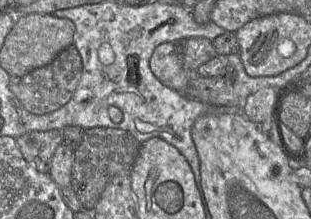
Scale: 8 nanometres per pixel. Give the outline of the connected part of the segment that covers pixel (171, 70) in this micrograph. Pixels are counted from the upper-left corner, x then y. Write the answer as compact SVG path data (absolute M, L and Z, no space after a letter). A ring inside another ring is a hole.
M172 42L162 43L154 49L150 58L150 69L164 86L182 96L186 96L190 74L195 74L185 70Z

